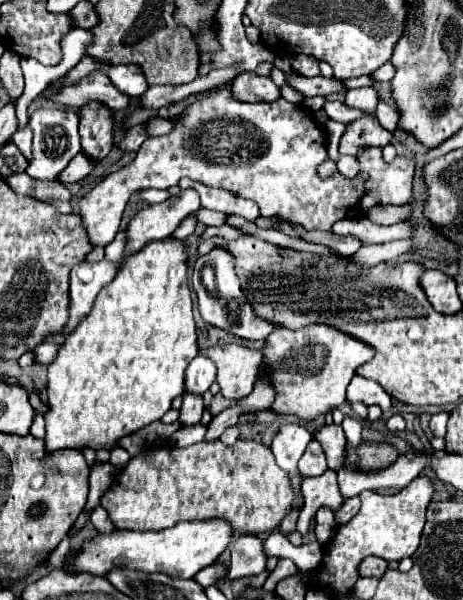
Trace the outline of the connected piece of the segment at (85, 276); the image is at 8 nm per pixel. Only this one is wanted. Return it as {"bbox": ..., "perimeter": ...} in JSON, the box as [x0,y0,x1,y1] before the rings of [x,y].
{"bbox":[64,261,118,339],"perimeter":[[[100,261],[100,263],[78,263],[70,273],[70,317],[68,327],[64,327],[64,339],[80,325],[80,319],[92,311],[96,295],[106,287],[118,271],[118,263]]]}

